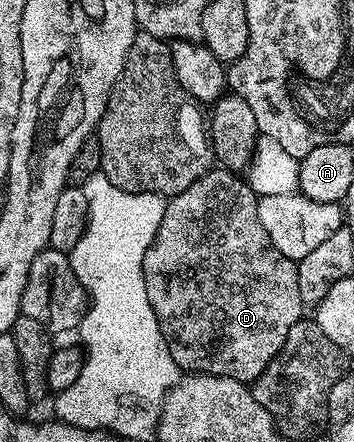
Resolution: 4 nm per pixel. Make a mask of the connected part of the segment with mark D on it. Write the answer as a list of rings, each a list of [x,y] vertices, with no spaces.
[[[224,166],[214,167],[212,170],[204,172],[187,190],[183,190],[178,196],[168,197],[163,214],[163,222],[159,222],[159,230],[151,242],[151,246],[145,251],[143,258],[143,282],[147,286],[147,298],[151,302],[151,310],[155,310],[155,318],[163,330],[163,338],[171,350],[171,358],[175,358],[178,369],[185,374],[204,374],[207,376],[222,376],[238,380],[240,384],[248,385],[259,378],[263,370],[279,354],[283,342],[287,342],[287,334],[291,331],[291,326],[302,319],[303,305],[299,294],[299,278],[297,277],[297,266],[294,261],[289,260],[267,238],[267,230],[263,230],[263,224],[259,222],[257,213],[258,195],[249,189],[248,183],[241,180],[236,171]]]

